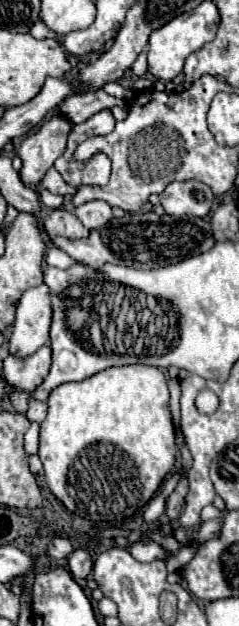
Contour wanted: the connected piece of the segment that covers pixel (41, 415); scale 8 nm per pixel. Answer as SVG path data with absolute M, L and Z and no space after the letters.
M31 400L25 418L27 418L29 422L41 424L41 422L45 420L45 416L47 416L47 404L45 404L45 402L39 402L39 400Z

